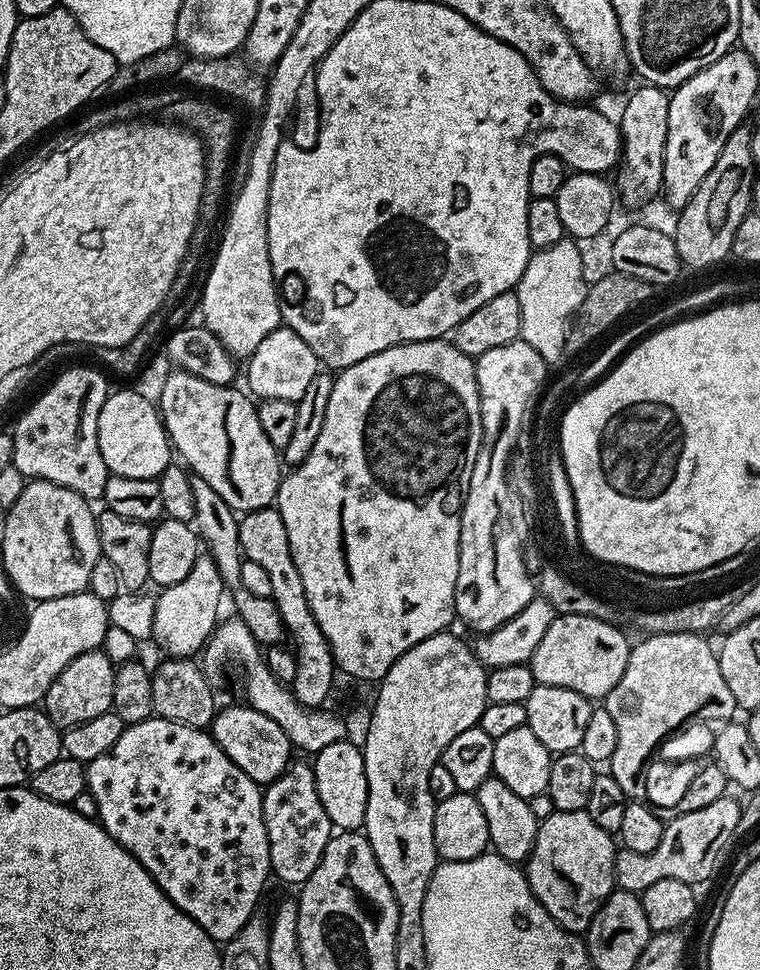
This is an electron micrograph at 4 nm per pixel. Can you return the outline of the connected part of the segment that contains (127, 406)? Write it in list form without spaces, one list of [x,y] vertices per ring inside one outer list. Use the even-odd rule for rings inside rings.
[[[124,388],[121,392],[109,391],[106,402],[98,414],[98,450],[102,454],[102,462],[106,462],[109,473],[122,478],[150,478],[157,479],[173,463],[174,449],[169,443],[168,432],[161,419],[157,405],[152,404],[140,392],[131,392]]]

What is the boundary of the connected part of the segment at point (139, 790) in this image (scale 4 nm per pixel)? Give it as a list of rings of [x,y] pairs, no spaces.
[[[159,718],[127,725],[122,734],[122,738],[118,738],[118,742],[114,742],[114,746],[110,746],[110,750],[106,750],[106,754],[98,754],[98,758],[87,761],[86,767],[88,769],[88,787],[86,791],[94,794],[94,802],[98,802],[99,824],[156,879],[156,885],[187,916],[194,918],[194,922],[198,922],[198,926],[202,926],[202,930],[206,930],[206,934],[210,934],[212,939],[217,942],[233,940],[242,930],[242,926],[246,926],[246,922],[253,919],[255,912],[252,911],[255,910],[256,903],[259,902],[260,895],[264,892],[264,883],[267,882],[268,876],[270,880],[270,873],[272,872],[270,842],[266,834],[264,797],[262,795],[261,785],[254,783],[217,746],[215,740],[212,739],[211,735],[205,729],[182,726],[178,722],[170,722],[169,720],[161,720]]]

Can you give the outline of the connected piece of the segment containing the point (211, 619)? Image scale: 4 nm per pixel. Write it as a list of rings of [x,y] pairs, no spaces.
[[[201,554],[194,562],[190,574],[182,578],[182,582],[163,589],[159,594],[161,596],[155,597],[156,610],[151,639],[157,640],[168,651],[165,653],[169,657],[195,657],[216,631],[221,619],[220,603],[226,600],[226,589],[222,582],[222,574],[218,574],[218,566],[214,566],[211,556]]]

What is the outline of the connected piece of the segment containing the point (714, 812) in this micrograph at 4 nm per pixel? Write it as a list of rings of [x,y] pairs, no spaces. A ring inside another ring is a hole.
[[[719,796],[714,802],[710,802],[710,806],[702,806],[702,810],[673,815],[665,823],[662,838],[658,846],[654,846],[654,850],[639,852],[621,847],[614,862],[615,887],[621,892],[639,894],[654,886],[654,882],[662,882],[662,878],[678,878],[678,882],[693,886],[700,886],[703,880],[710,879],[720,851],[740,828],[742,804],[741,801],[731,800],[730,796]]]

